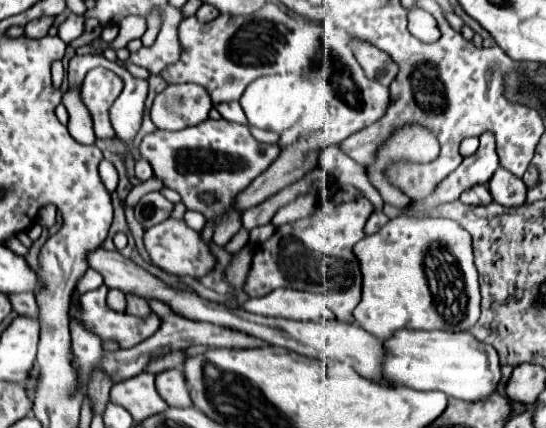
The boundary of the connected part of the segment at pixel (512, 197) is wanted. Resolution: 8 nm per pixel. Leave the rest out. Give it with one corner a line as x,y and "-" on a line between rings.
497,168
497,172
489,180
489,192
497,204
503,204
507,208
525,204
527,198
527,186
521,178
513,176
505,168

